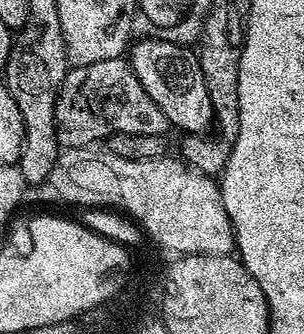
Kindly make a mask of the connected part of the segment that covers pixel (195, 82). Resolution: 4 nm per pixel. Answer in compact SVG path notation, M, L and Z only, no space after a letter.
M143 37L130 44L129 62L137 81L157 101L172 128L180 127L183 133L203 133L212 126L213 101L209 101L209 89L205 89L198 54L190 46Z

